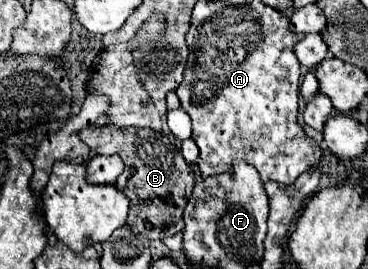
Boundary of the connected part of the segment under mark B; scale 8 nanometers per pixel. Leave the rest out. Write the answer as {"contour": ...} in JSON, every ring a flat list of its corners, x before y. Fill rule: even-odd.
{"contour":[[103,125,85,127,79,133,79,139,95,153,117,153,125,161,125,171,115,181,115,185,131,199,127,225,133,229,133,233,149,241,163,241,165,237,185,229,183,211,195,187,195,173,181,157,181,151,171,137,153,133,151,129,113,129,111,125]]}

